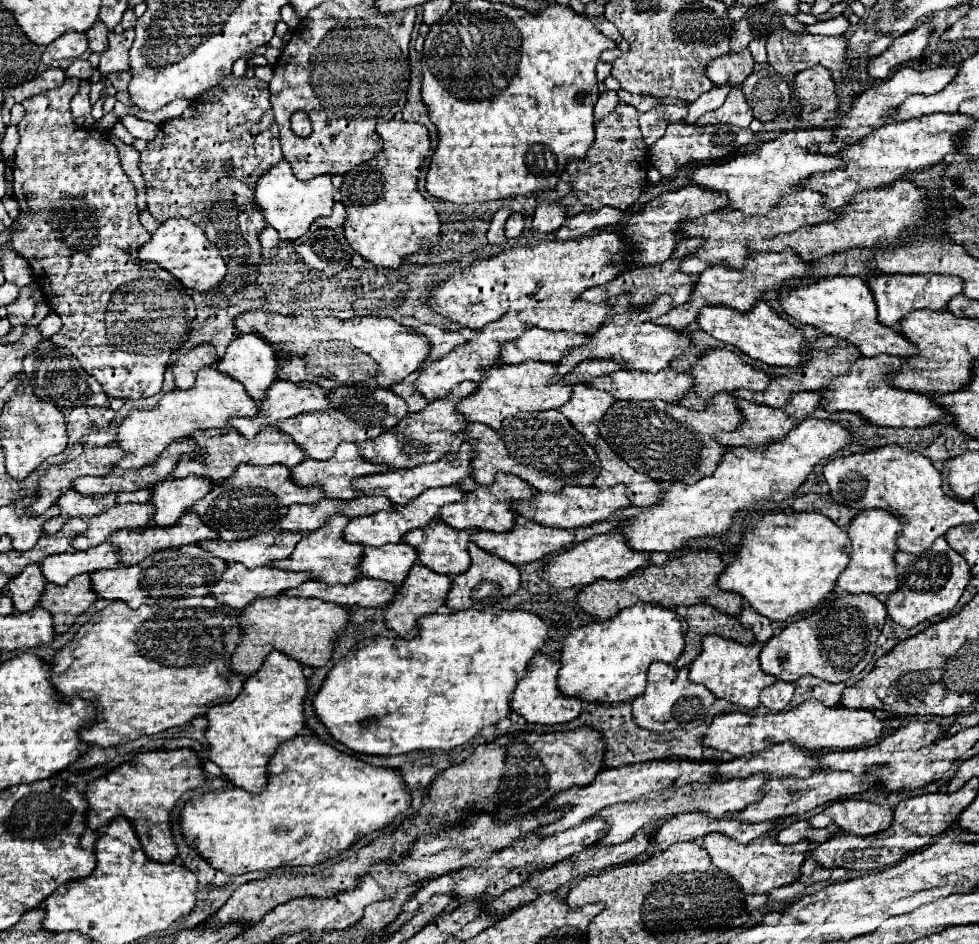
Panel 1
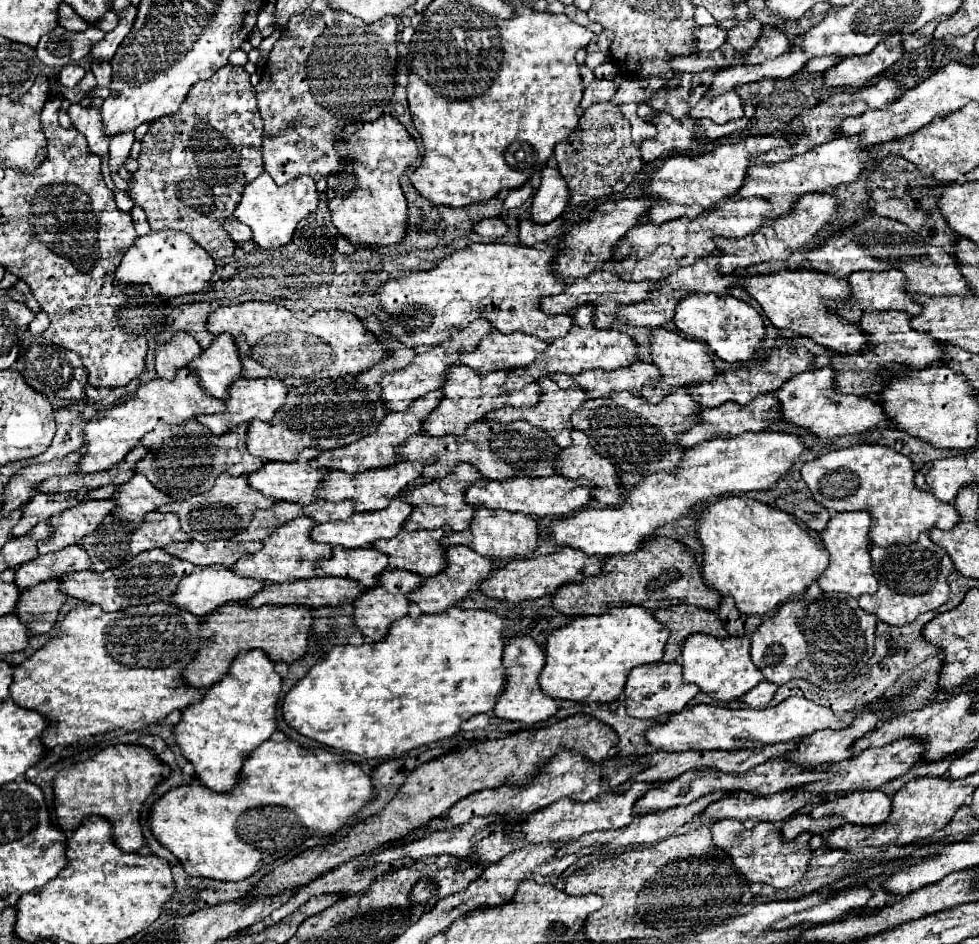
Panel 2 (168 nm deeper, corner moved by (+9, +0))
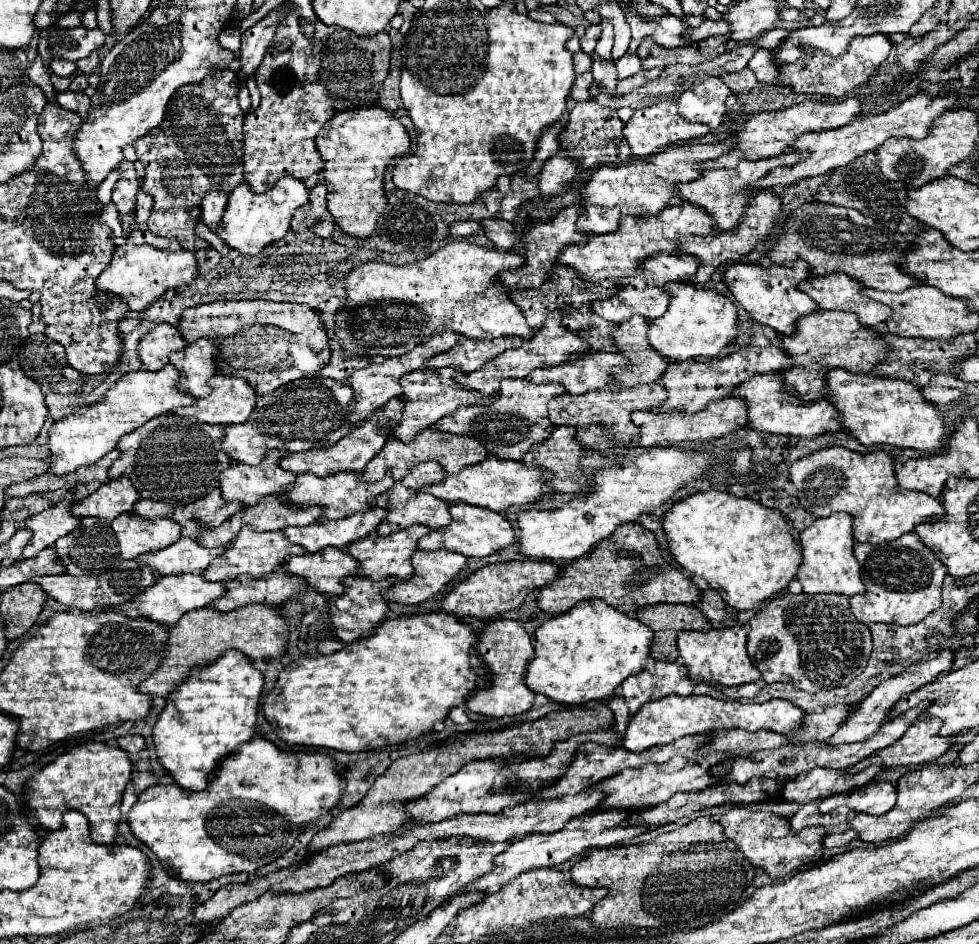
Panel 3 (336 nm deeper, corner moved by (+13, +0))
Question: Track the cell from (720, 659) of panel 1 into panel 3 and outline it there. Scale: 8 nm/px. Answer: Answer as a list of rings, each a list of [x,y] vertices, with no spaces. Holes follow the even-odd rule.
[[[735,625],[731,629],[719,629],[719,631],[713,629],[707,633],[683,631],[677,637],[679,657],[683,659],[687,667],[689,679],[699,677],[703,683],[713,683],[713,685],[723,685],[723,687],[735,687],[735,685],[761,681],[759,671],[753,667],[747,655],[745,643],[747,643],[747,631],[743,625]]]

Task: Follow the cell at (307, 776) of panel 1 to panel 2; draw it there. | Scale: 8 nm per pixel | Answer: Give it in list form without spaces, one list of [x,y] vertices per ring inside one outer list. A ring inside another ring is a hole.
[[[267,739],[255,747],[253,755],[241,767],[239,783],[227,793],[213,793],[203,785],[179,785],[167,791],[149,811],[149,825],[153,837],[169,849],[191,877],[207,877],[217,881],[241,881],[255,875],[263,865],[269,865],[287,855],[287,847],[299,847],[299,829],[309,835],[337,833],[347,817],[365,807],[373,797],[371,777],[365,775],[357,763],[329,763],[327,751],[311,751],[299,747],[295,741],[281,743]]]

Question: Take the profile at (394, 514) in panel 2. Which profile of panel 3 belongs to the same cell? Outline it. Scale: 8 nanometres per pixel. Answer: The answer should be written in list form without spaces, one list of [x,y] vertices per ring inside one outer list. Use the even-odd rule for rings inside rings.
[[[373,507],[367,513],[357,513],[343,519],[323,519],[307,527],[287,527],[285,537],[307,549],[307,553],[317,553],[325,547],[347,549],[353,541],[369,537],[379,523],[387,519],[387,509]]]

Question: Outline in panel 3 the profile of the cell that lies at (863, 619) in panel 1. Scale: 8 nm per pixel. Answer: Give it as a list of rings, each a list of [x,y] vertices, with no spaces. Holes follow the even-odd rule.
[[[783,593],[769,601],[749,625],[747,651],[765,683],[791,683],[811,693],[829,691],[861,675],[869,661],[869,627],[853,617],[845,595]]]

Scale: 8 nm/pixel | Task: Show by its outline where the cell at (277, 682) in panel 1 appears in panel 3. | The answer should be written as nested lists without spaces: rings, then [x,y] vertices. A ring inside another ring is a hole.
[[[231,649],[211,663],[211,667],[197,667],[179,691],[169,695],[153,727],[153,739],[161,765],[181,787],[203,791],[219,763],[231,755],[237,745],[253,739],[263,683],[263,673],[255,669],[241,651]]]

